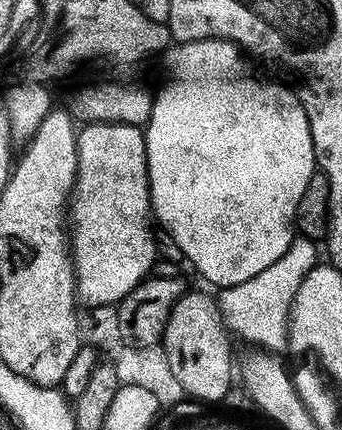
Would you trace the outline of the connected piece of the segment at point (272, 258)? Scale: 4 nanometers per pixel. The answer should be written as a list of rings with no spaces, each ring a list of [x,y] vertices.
[[[203,40],[200,44],[190,45],[186,49],[187,52],[179,60],[179,65],[175,68],[175,73],[171,76],[171,81],[167,85],[158,89],[155,105],[151,111],[151,117],[147,120],[145,125],[145,135],[147,138],[147,181],[151,187],[151,206],[153,209],[153,216],[156,221],[159,220],[163,223],[162,227],[166,231],[173,234],[173,238],[177,238],[177,246],[181,246],[184,257],[208,280],[211,284],[216,284],[216,289],[222,290],[229,286],[237,286],[241,282],[249,282],[249,278],[253,278],[253,274],[261,274],[261,270],[265,270],[265,266],[273,266],[273,262],[277,262],[277,258],[281,258],[281,254],[285,254],[285,250],[289,250],[291,241],[295,239],[297,235],[297,217],[299,215],[299,207],[303,205],[303,199],[305,198],[305,190],[309,186],[309,178],[317,170],[315,163],[315,151],[313,150],[313,138],[309,134],[309,122],[305,118],[305,110],[301,106],[298,96],[290,87],[287,88],[283,84],[274,84],[271,80],[262,80],[259,76],[254,76],[251,73],[249,65],[243,61],[244,53],[241,51],[238,44],[230,44],[227,40]]]

